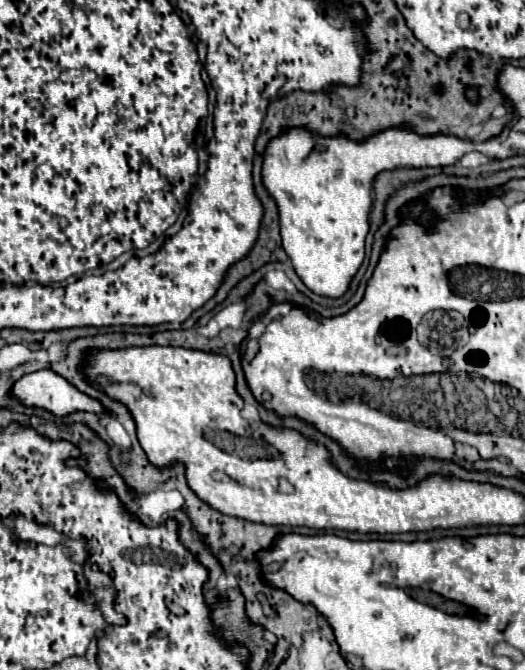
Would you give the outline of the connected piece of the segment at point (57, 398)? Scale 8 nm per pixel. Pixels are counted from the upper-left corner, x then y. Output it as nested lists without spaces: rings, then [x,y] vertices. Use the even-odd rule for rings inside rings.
[[[40,369],[24,375],[12,389],[28,407],[42,407],[58,417],[66,417],[74,411],[92,411],[98,415],[112,415],[104,405],[86,393],[80,393],[72,383],[54,373],[52,369]]]

